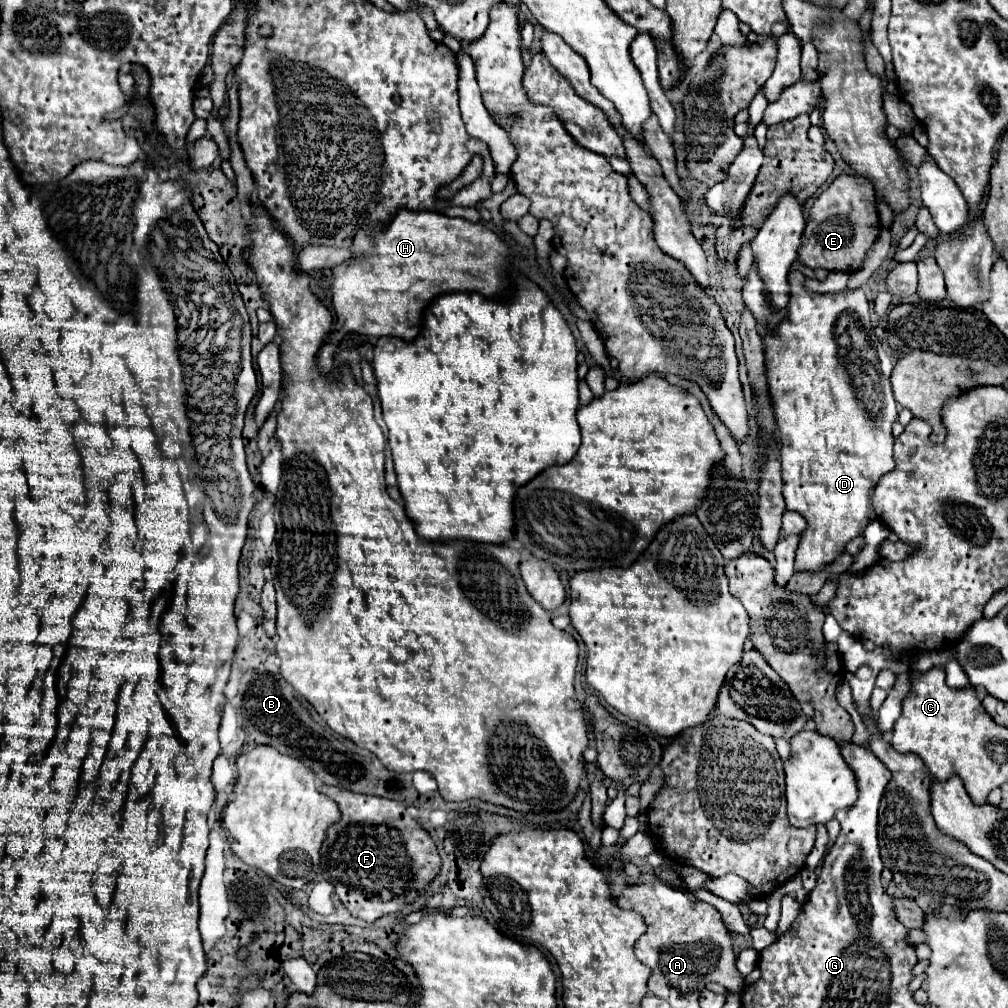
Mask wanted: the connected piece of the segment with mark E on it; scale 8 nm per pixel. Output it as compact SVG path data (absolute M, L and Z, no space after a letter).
M838 176L812 204L798 256L810 268L856 272L880 234L880 218L872 184L858 176Z

